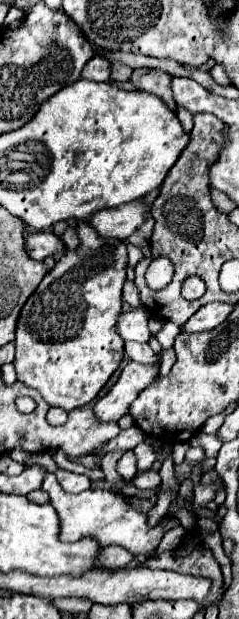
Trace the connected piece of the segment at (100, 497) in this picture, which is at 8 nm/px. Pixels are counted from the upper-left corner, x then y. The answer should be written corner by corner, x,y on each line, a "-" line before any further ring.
46,473
42,489
50,495
50,505
58,513
58,519
60,519
58,535
60,535
60,541
64,541
64,543
74,543
74,541
80,541
84,537
92,537
98,543
102,543
102,547
120,545
120,547
128,549
130,553
146,555
148,551
156,549
156,545
160,543
162,535
168,529
180,525
178,519
168,519
166,517
160,525
148,527
146,525
146,515
138,513
120,493
110,493
106,489
88,489
88,491
78,493
78,495
64,493
62,487
58,485
54,473

